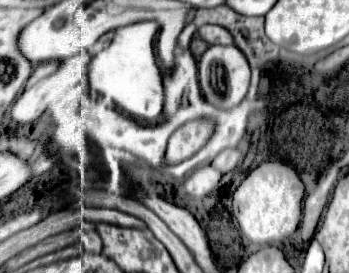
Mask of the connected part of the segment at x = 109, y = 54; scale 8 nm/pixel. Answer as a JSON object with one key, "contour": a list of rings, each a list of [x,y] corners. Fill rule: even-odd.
{"contour":[[[140,22],[116,30],[112,44],[94,56],[90,64],[90,86],[112,104],[116,104],[124,114],[132,118],[142,118],[154,124],[164,108],[164,86],[162,74],[158,74],[154,58],[154,36],[158,32],[156,22]]]}

